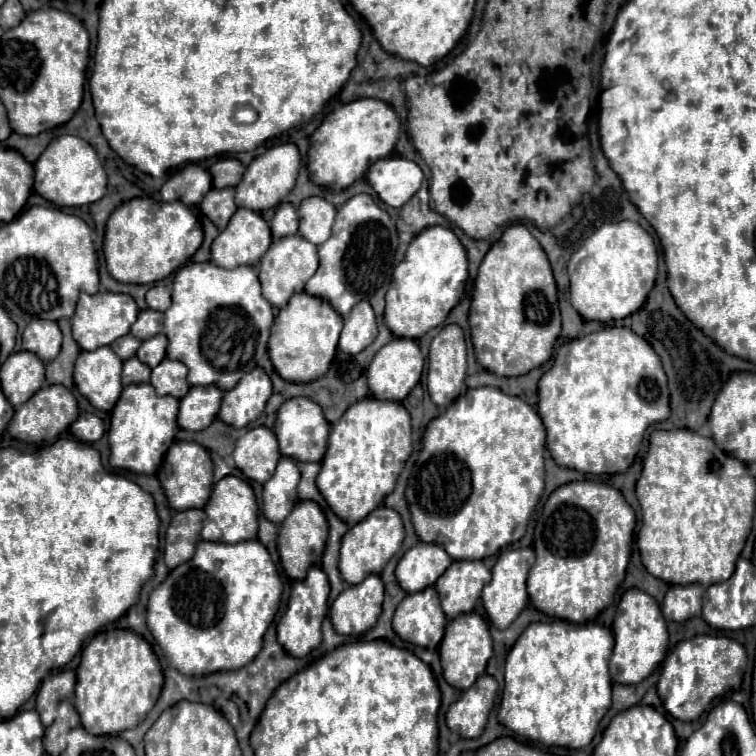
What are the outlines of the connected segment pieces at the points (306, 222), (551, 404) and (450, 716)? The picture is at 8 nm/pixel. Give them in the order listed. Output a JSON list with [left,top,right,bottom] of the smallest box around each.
[[298,197,336,245],[538,327,670,475],[446,675,498,737]]

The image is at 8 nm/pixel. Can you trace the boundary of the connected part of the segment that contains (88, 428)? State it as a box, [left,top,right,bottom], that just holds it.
[70,413,104,443]

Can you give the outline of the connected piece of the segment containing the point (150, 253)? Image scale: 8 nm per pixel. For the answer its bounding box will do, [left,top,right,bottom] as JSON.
[104,197,204,283]

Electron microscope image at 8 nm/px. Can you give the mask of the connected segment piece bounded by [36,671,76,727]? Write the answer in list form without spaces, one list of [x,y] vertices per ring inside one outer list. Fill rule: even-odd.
[[[60,671],[42,683],[36,697],[36,711],[40,713],[44,727],[48,727],[54,721],[58,703],[74,693],[74,683],[76,683],[74,671]]]

